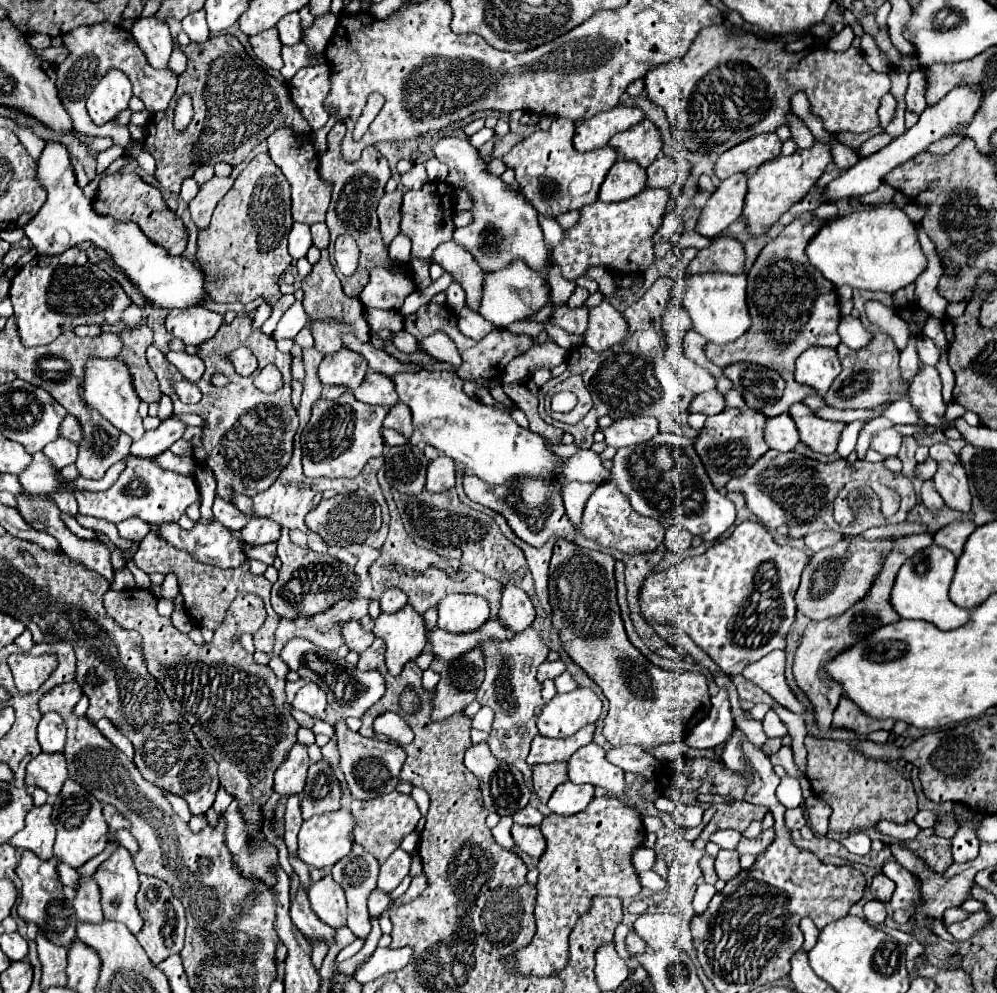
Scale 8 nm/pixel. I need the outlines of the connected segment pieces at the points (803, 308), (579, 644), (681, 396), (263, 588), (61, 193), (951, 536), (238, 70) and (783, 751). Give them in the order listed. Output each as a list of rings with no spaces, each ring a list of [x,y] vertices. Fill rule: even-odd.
[[[806,212],[790,222],[778,238],[764,246],[752,270],[748,272],[748,312],[752,318],[750,330],[732,344],[716,346],[708,342],[704,346],[708,360],[720,368],[736,362],[752,362],[776,370],[786,380],[782,406],[770,406],[770,410],[762,410],[766,416],[778,416],[786,412],[790,404],[800,402],[806,396],[816,396],[814,388],[794,380],[794,362],[804,350],[810,346],[836,348],[840,344],[836,332],[840,320],[836,286],[828,282],[814,266],[810,266],[804,252],[808,240],[820,230],[820,224],[824,222],[812,218],[812,214]]]
[[[564,538],[556,540],[550,562],[550,606],[552,606],[552,628],[558,632],[562,648],[602,688],[604,696],[610,702],[608,718],[604,720],[604,736],[612,746],[638,744],[646,752],[652,752],[656,746],[668,742],[682,742],[686,734],[700,720],[708,716],[712,704],[710,704],[708,680],[704,674],[664,670],[648,662],[648,658],[644,658],[644,654],[638,648],[634,648],[634,644],[628,640],[620,616],[620,606],[616,602],[614,558],[610,554],[582,548]]]
[[[660,276],[636,304],[632,304],[624,310],[624,316],[628,316],[628,322],[630,322],[628,338],[624,338],[624,342],[612,346],[612,350],[598,354],[592,348],[582,344],[580,348],[570,352],[568,372],[580,374],[584,378],[586,388],[594,396],[594,406],[588,412],[588,416],[584,420],[580,420],[576,426],[566,424],[566,432],[570,432],[574,436],[574,442],[578,444],[579,449],[591,448],[600,416],[610,416],[612,420],[642,416],[642,414],[654,416],[660,422],[660,432],[684,434],[688,438],[696,436],[696,432],[690,430],[690,426],[686,422],[688,404],[692,400],[692,394],[684,392],[684,388],[668,394],[668,384],[660,384],[660,378],[656,378],[656,370],[654,370],[656,366],[660,366],[660,362],[662,364],[666,362],[664,360],[666,338],[664,338],[662,322],[664,322],[664,314],[666,314],[668,302],[670,302],[672,286],[674,286],[674,280],[670,276]],[[652,370],[654,370],[654,378],[652,378]]]
[[[148,532],[148,536],[138,544],[136,566],[140,570],[144,570],[146,574],[152,574],[152,572],[162,572],[162,574],[174,572],[178,576],[180,592],[184,594],[184,602],[186,602],[188,614],[198,622],[199,626],[202,624],[202,626],[206,626],[210,630],[216,630],[222,624],[222,620],[226,616],[226,610],[230,608],[232,600],[240,592],[252,592],[252,594],[262,596],[268,616],[266,616],[266,622],[262,624],[262,630],[258,630],[254,634],[254,646],[256,646],[256,650],[272,654],[274,630],[276,630],[276,622],[278,622],[278,614],[272,610],[272,604],[270,604],[270,586],[272,584],[264,576],[254,576],[250,572],[248,562],[244,566],[240,566],[240,568],[226,568],[226,570],[216,568],[216,566],[208,566],[208,564],[196,562],[186,550],[178,550],[176,546],[172,546],[166,540],[158,538],[156,532]]]
[[[46,142],[38,162],[36,180],[48,194],[40,212],[24,226],[26,236],[42,256],[58,256],[80,242],[92,242],[112,254],[112,260],[126,272],[126,276],[140,288],[140,292],[158,308],[184,308],[202,302],[204,274],[200,274],[192,262],[168,256],[162,248],[152,244],[134,222],[114,222],[108,216],[100,216],[92,210],[90,198],[76,184],[70,152],[60,142]]]
[[[972,520],[952,522],[934,534],[934,544],[948,548],[956,558],[960,558],[962,548],[964,548],[968,536],[974,532],[974,528],[976,528],[976,524]]]
[[[218,34],[204,44],[190,42],[180,48],[188,56],[188,66],[184,74],[178,76],[178,88],[172,98],[174,104],[148,122],[148,136],[144,142],[146,150],[156,160],[156,178],[166,190],[180,192],[182,180],[192,176],[200,164],[240,164],[262,140],[286,124],[296,136],[310,134],[312,128],[308,122],[304,122],[296,106],[288,102],[284,84],[258,66],[236,36]],[[180,96],[190,96],[194,104],[194,118],[186,130],[170,128],[170,112],[174,112]]]
[[[782,746],[778,752],[774,752],[774,754],[772,754],[772,764],[774,764],[774,766],[776,766],[776,764],[784,766],[792,778],[802,778],[802,776],[804,776],[804,774],[802,774],[802,770],[798,768],[798,764],[794,762],[792,748]]]

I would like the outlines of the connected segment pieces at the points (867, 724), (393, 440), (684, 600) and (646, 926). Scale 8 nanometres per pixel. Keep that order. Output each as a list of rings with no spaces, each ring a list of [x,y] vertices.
[[[840,698],[840,704],[834,712],[834,722],[832,722],[832,728],[852,728],[860,734],[868,734],[872,730],[892,730],[894,722],[892,720],[876,720],[876,718],[870,718],[868,714],[864,714],[850,698]]]
[[[384,428],[384,440],[386,440],[386,444],[388,446],[396,446],[396,444],[408,444],[410,440],[406,438],[406,436],[402,436],[402,434],[398,434],[396,430],[390,430],[390,428]]]
[[[746,520],[738,524],[726,540],[712,544],[704,554],[650,572],[638,594],[642,616],[648,624],[656,622],[684,630],[726,674],[738,674],[748,662],[756,662],[776,648],[786,648],[786,634],[796,614],[794,594],[808,560],[810,556],[802,550],[776,544],[772,534],[760,522]]]
[[[640,914],[634,922],[636,934],[646,940],[650,948],[662,948],[676,942],[680,932],[680,922],[672,914]]]

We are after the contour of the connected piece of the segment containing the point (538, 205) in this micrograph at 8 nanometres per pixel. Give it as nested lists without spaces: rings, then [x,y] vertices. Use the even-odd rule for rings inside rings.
[[[554,118],[552,126],[548,130],[536,130],[534,134],[530,134],[528,138],[524,138],[522,142],[518,142],[502,160],[506,162],[506,166],[512,166],[516,170],[516,182],[520,186],[520,192],[528,198],[528,202],[542,214],[548,218],[556,218],[564,212],[570,210],[578,210],[586,204],[592,204],[598,200],[598,190],[600,184],[604,182],[606,172],[612,168],[612,164],[616,162],[616,150],[612,150],[612,146],[604,146],[604,148],[596,148],[592,152],[576,152],[572,138],[574,138],[574,130],[576,124],[568,118]]]

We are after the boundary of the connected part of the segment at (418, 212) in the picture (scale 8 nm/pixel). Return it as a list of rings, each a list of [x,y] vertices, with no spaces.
[[[426,182],[420,190],[408,190],[402,202],[402,234],[412,240],[412,250],[416,258],[432,258],[432,252],[440,244],[452,239],[452,230],[456,228],[452,222],[454,206],[452,206],[452,188],[444,182]]]

